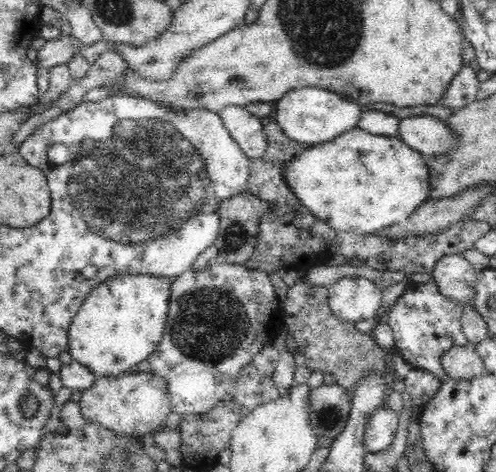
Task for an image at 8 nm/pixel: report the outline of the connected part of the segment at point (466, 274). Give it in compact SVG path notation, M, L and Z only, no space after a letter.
M462 254L443 256L433 268L433 279L440 294L472 308L477 272Z

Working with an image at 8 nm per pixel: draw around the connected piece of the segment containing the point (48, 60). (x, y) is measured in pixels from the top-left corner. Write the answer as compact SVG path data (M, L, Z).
M70 36L61 37L58 40L46 40L44 46L37 53L35 66L39 68L51 68L59 64L67 64L74 56L76 50L82 50L80 41L77 38Z

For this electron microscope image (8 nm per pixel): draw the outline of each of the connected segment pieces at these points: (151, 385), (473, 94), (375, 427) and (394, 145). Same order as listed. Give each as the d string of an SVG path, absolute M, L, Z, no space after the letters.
M133 371L118 378L97 378L84 390L81 397L81 412L88 422L120 436L139 438L158 430L171 413L171 403L164 378L153 372Z
M469 65L462 67L449 82L443 97L439 100L440 106L459 109L477 99L480 81Z
M388 405L372 414L364 438L365 451L377 454L391 448L399 426L399 416Z
M360 127L328 142L310 145L296 154L282 173L302 205L312 210L321 221L326 220L333 229L354 235L380 235L388 226L404 222L425 203L430 192L429 168L418 151L406 145L399 136L372 134Z

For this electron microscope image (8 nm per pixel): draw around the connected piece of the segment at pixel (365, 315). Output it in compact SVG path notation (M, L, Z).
M359 276L343 277L328 290L328 305L336 318L354 323L377 320L382 290L372 280Z

